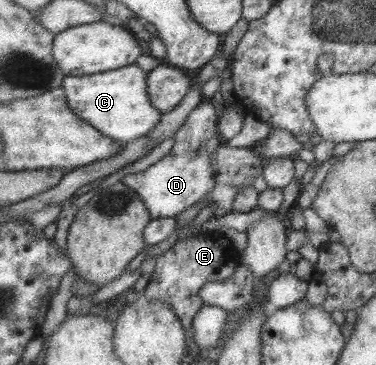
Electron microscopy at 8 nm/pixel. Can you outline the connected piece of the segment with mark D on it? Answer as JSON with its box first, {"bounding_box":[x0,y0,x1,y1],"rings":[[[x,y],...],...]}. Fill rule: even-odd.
{"bounding_box":[120,98,226,219],"rings":[[[204,98],[176,132],[175,144],[170,153],[145,171],[126,174],[120,179],[141,197],[152,219],[175,218],[190,205],[199,203],[213,189],[216,173],[211,166],[211,157],[215,155],[217,147],[226,143],[219,135],[218,115],[215,103]]]}

